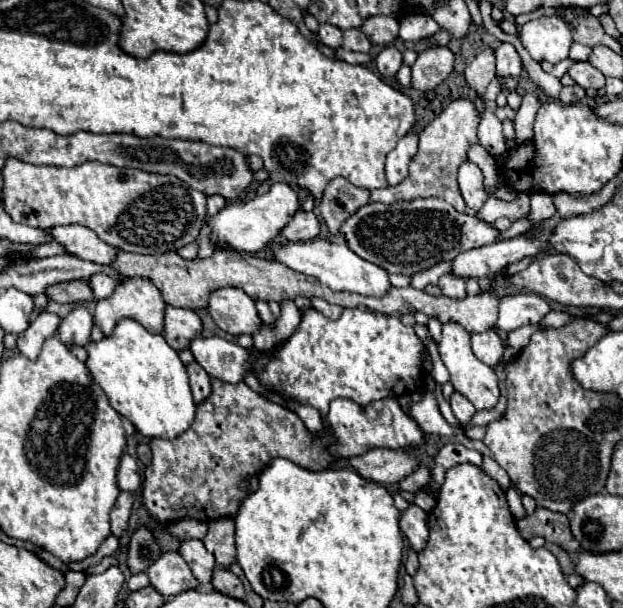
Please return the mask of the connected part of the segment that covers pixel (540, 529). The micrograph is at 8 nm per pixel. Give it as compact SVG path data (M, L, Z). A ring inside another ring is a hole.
M536 508L534 514L516 520L516 528L526 540L532 540L534 536L542 536L546 542L552 542L570 554L578 550L578 542L574 542L570 534L566 514L558 514L546 508Z

